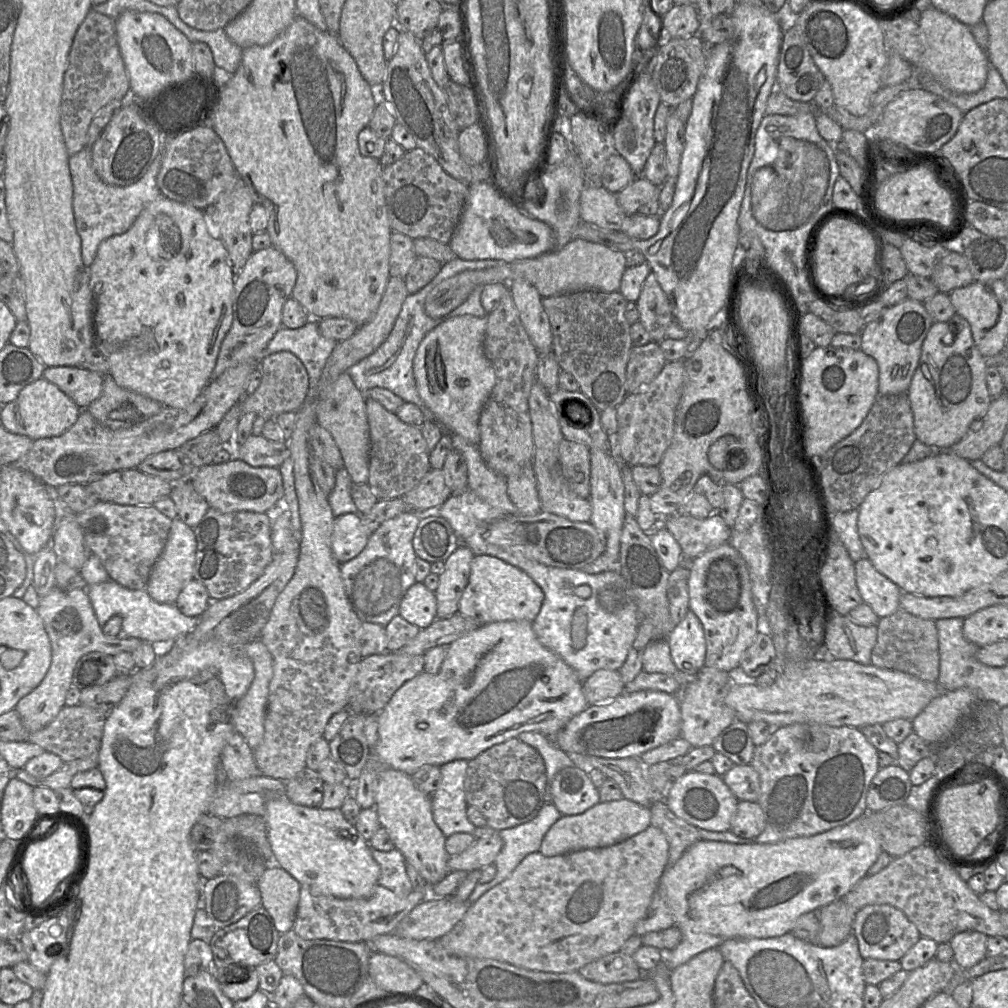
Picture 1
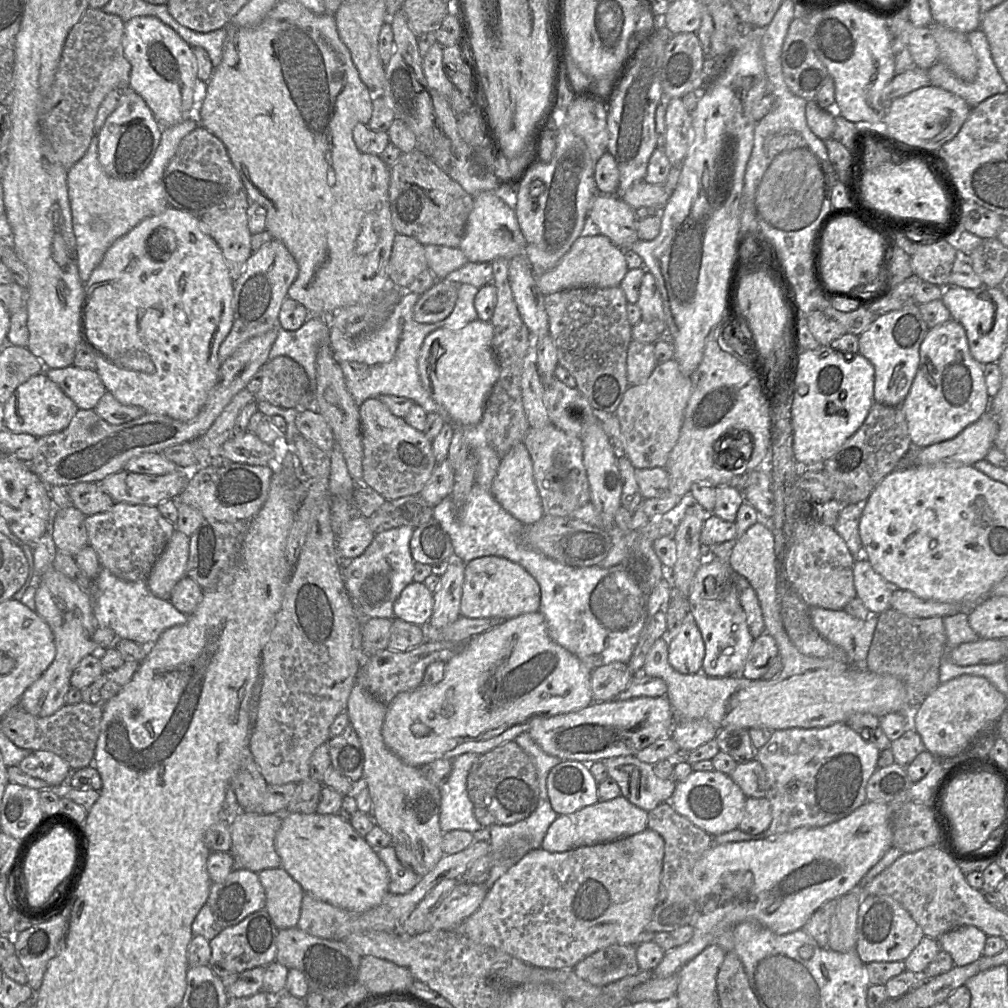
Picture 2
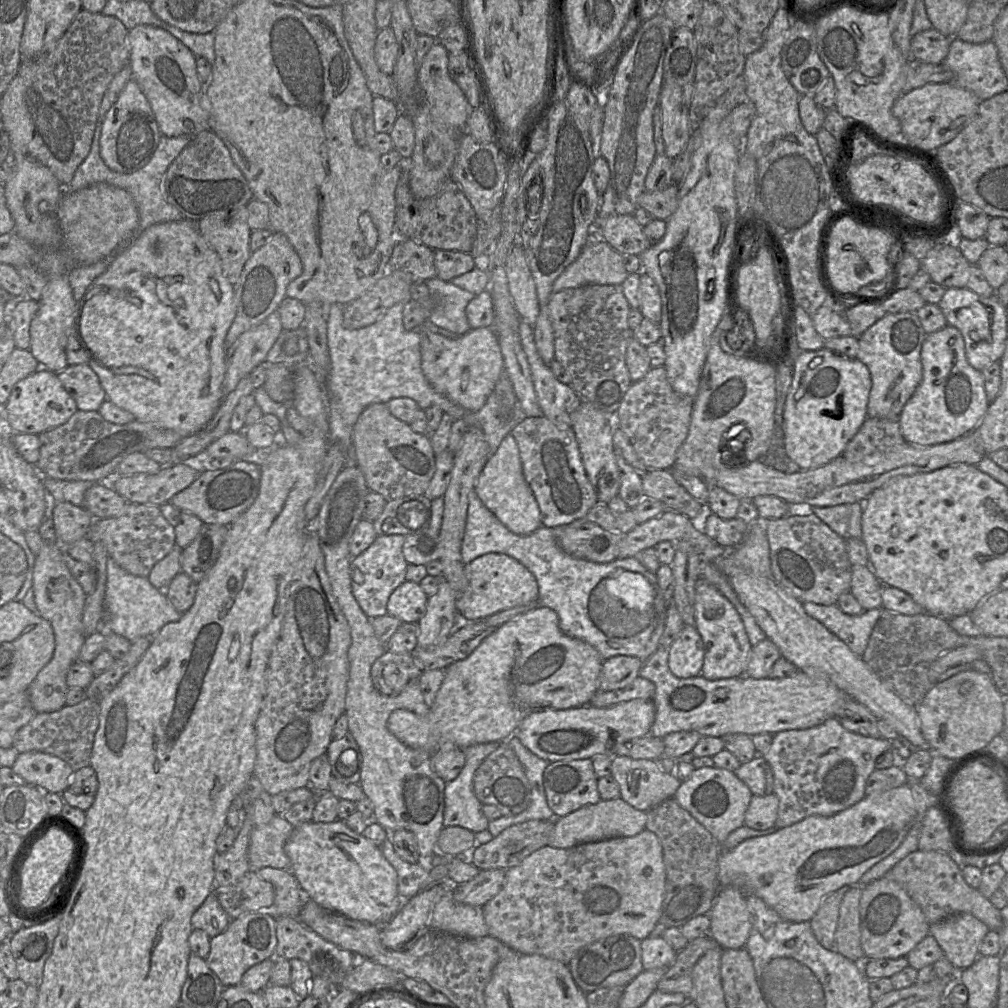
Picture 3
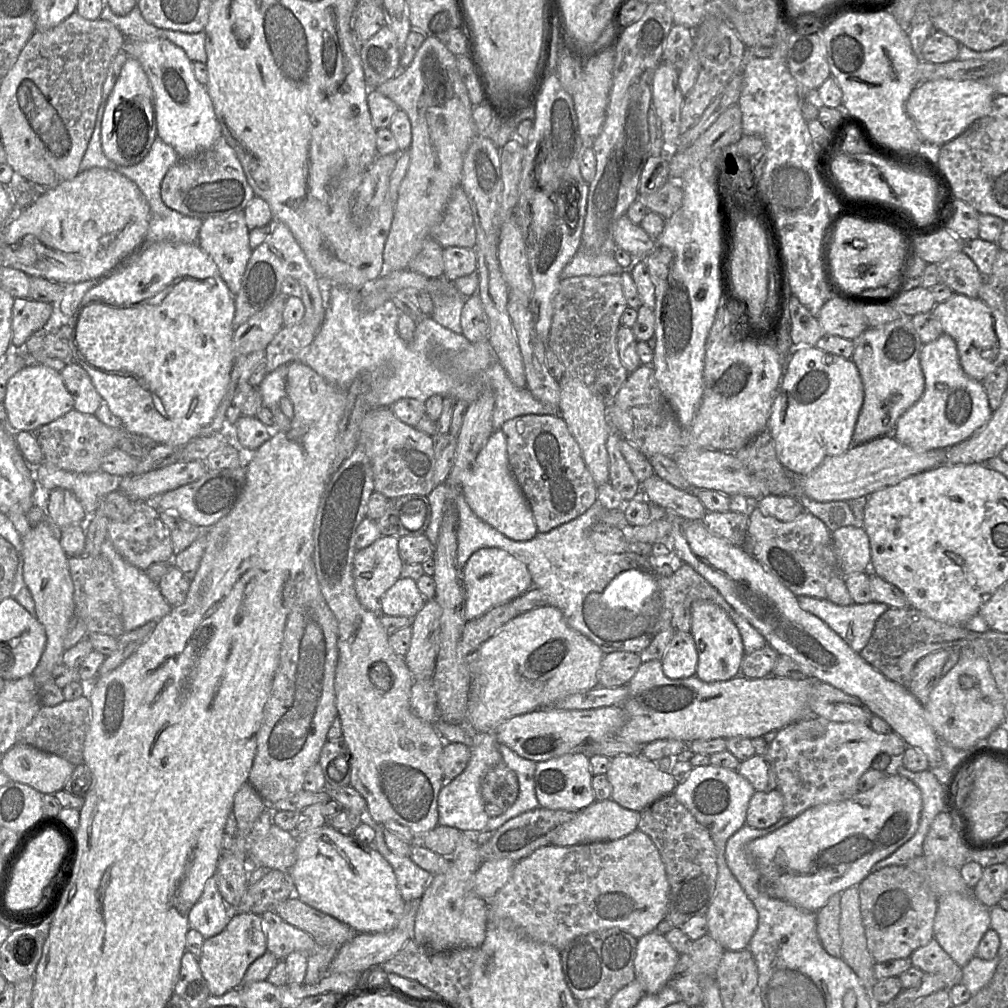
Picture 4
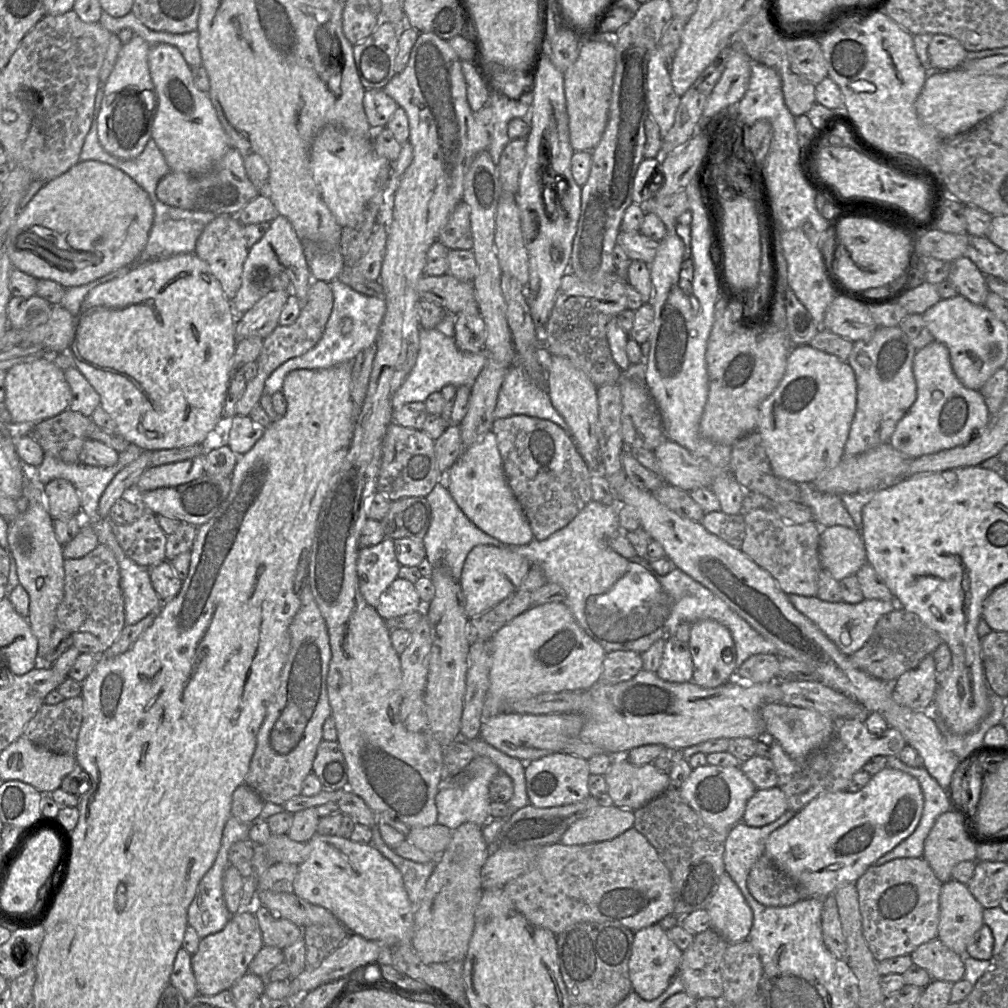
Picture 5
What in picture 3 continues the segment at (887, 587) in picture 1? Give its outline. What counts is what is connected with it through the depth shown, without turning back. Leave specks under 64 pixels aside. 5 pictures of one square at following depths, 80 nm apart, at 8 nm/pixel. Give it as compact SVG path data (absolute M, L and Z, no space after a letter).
M870 565L852 566L850 592L864 610L882 607L882 585Z

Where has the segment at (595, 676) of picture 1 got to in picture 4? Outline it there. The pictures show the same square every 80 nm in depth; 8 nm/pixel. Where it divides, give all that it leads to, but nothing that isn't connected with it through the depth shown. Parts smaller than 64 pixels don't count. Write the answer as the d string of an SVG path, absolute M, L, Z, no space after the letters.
M638 653L605 654L599 670L599 685L605 688L627 685L643 662L642 655Z

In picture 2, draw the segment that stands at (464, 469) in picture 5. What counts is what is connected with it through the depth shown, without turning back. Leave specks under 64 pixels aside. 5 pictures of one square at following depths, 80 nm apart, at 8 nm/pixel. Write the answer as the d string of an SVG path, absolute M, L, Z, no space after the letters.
M523 443L516 444L501 458L489 491L505 511L525 526L536 523L544 515L541 498L533 476L533 463Z

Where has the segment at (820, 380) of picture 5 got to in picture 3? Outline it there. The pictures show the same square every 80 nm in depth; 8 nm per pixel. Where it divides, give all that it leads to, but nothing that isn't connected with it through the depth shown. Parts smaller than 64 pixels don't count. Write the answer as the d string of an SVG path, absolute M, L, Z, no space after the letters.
M825 347L816 351L800 351L793 363L792 382L783 411L784 449L790 461L800 470L808 470L823 466L842 455L868 418L871 386L869 369L857 358L841 356Z

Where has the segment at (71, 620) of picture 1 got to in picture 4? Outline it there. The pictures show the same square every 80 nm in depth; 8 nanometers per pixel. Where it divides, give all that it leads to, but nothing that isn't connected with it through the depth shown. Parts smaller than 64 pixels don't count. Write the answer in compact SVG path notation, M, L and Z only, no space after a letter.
M49 519L32 527L29 533L22 537L22 545L24 582L35 603L35 617L44 626L47 637L45 649L32 675L42 706L56 706L65 698L63 689L55 684L52 672L56 666L62 664L62 656L66 651L64 638L75 609L74 585L68 568L69 556L61 546L58 530Z

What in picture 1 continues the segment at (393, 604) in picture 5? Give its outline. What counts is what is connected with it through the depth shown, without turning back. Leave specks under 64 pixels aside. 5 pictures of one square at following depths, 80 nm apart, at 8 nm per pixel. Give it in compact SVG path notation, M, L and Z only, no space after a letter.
M414 583L405 593L398 615L420 630L429 627L437 619L435 593L423 583Z

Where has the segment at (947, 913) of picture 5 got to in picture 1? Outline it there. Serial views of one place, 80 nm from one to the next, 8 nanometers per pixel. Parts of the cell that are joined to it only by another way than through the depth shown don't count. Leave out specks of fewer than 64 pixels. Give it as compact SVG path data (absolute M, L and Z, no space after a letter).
M964 931L954 935L949 944L954 951L957 968L970 968L986 957L988 936L978 931Z

